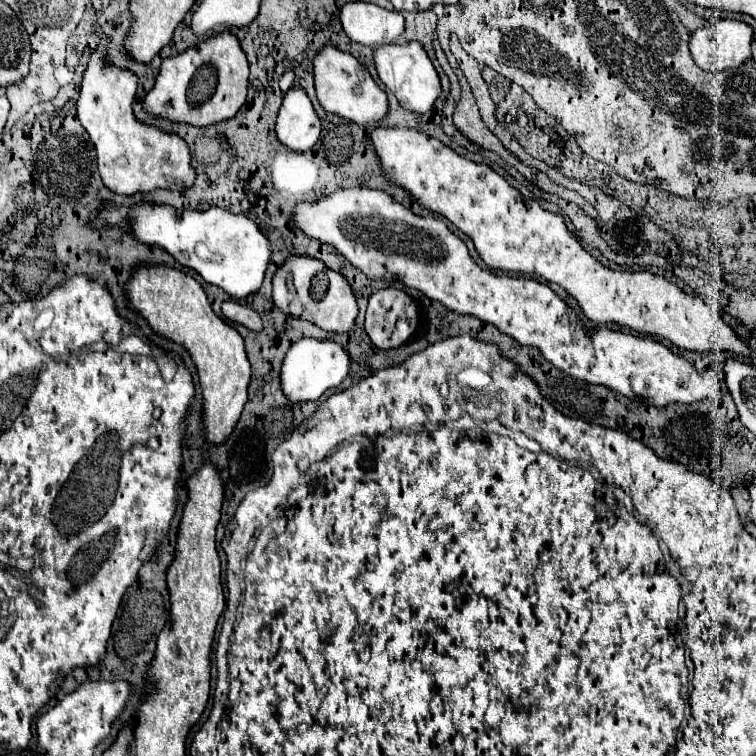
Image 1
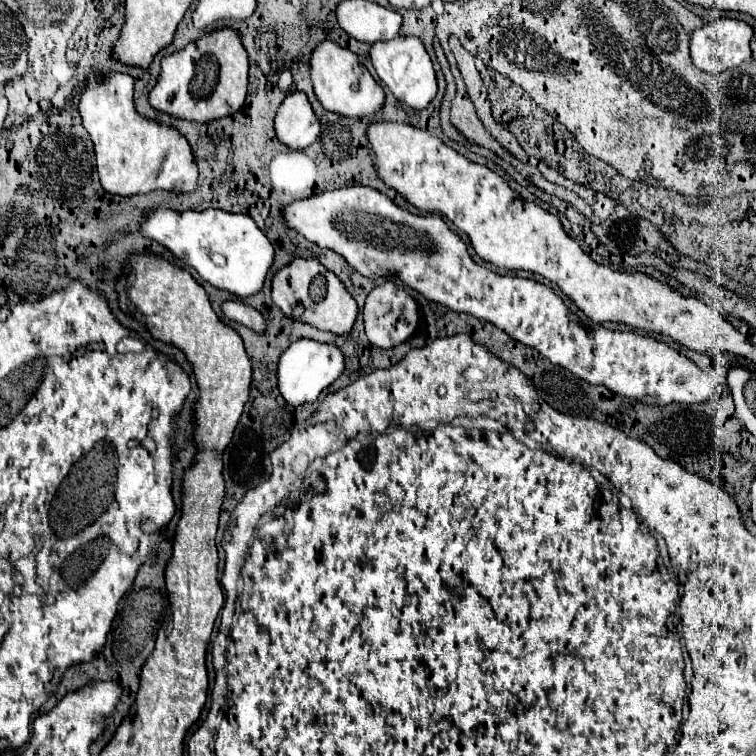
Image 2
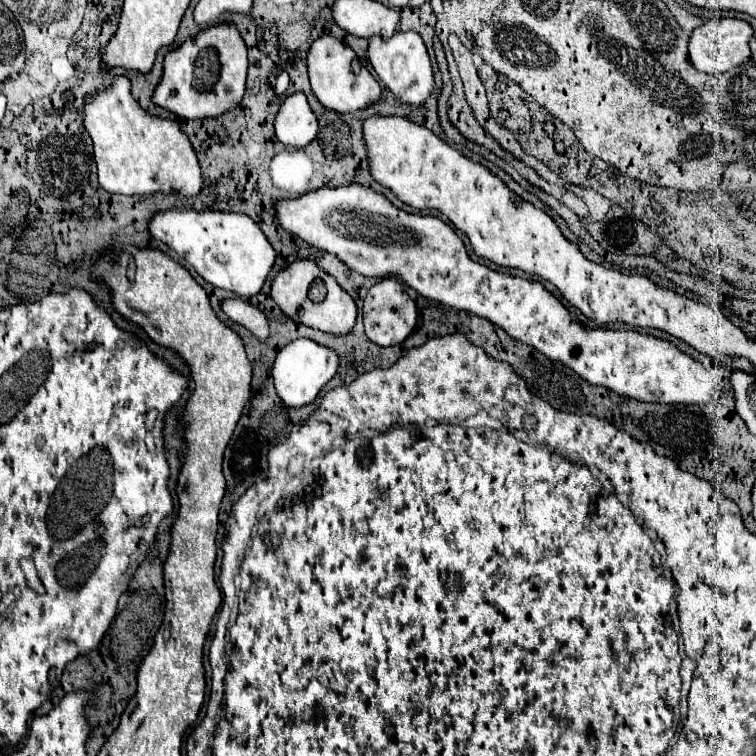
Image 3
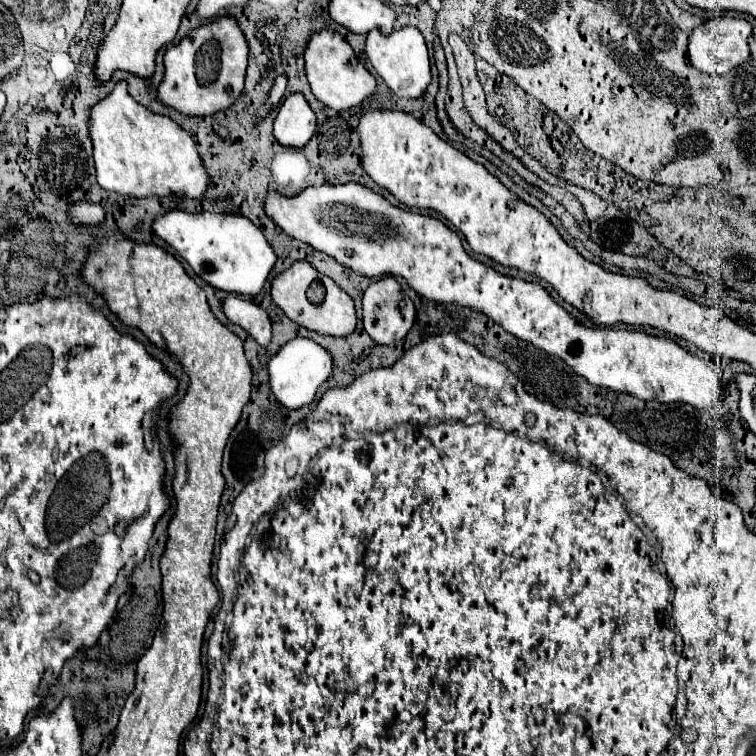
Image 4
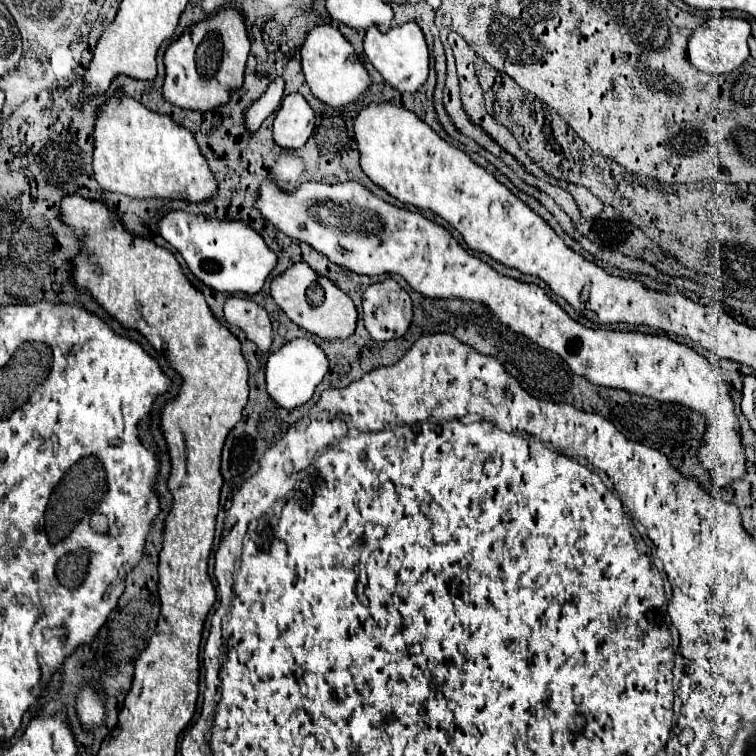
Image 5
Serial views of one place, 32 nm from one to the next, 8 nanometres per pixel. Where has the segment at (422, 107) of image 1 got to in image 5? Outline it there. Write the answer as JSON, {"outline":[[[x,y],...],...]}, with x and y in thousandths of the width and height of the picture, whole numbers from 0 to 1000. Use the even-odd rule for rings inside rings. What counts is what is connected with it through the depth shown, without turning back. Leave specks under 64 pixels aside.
{"outline":[[[548,29],[516,37],[513,42],[503,42],[500,37],[487,37],[481,50],[481,71],[487,74],[492,87],[505,98],[511,111],[516,111],[526,124],[550,124],[566,106],[569,95],[566,61],[561,56],[558,40]]]}

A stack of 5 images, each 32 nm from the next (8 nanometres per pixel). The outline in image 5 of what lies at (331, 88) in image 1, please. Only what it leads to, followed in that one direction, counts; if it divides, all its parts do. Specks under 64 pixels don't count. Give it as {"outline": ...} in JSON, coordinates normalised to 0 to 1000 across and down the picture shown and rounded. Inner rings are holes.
{"outline":[[[418,34],[407,42],[399,61],[399,95],[413,124],[439,143],[468,138],[487,116],[492,116],[492,103],[476,85],[466,58],[439,34]]]}

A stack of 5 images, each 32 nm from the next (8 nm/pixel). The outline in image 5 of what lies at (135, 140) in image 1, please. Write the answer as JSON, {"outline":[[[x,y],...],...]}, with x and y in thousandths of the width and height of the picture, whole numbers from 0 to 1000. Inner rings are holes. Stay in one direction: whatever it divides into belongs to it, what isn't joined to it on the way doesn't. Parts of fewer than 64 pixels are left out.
{"outline":[[[153,119],[151,127],[146,127],[130,146],[127,146],[127,161],[124,161],[124,233],[127,233],[127,241],[132,243],[135,251],[140,254],[153,254],[153,257],[164,257],[164,259],[172,259],[172,262],[241,262],[241,265],[251,265],[251,267],[267,267],[267,265],[275,265],[286,257],[286,241],[283,241],[283,233],[270,212],[270,206],[265,204],[262,198],[262,190],[257,185],[257,180],[235,167],[228,156],[212,156],[212,151],[206,148],[198,148],[196,143],[190,143],[185,135],[180,135],[177,130],[167,127],[164,119]]]}

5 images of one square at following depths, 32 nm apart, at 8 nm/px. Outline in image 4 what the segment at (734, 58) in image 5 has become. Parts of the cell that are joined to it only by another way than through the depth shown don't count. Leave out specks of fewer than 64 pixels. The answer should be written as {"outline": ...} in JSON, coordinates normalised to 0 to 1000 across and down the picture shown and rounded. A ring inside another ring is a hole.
{"outline":[[[944,24],[918,37],[910,56],[910,77],[915,87],[934,98],[960,98],[963,93],[979,87],[989,79],[989,48],[995,45],[995,34],[987,26],[976,24]]]}

